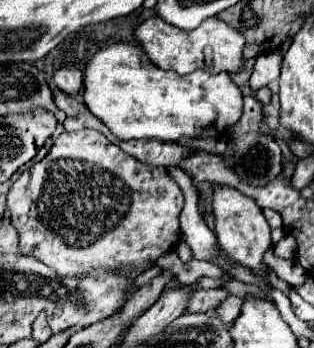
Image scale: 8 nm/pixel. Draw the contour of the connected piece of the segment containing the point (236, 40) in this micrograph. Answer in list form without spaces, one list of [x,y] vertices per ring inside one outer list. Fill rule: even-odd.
[[[149,17],[135,29],[135,37],[157,67],[175,71],[179,75],[187,75],[201,67],[209,69],[211,73],[239,73],[245,65],[243,33],[231,29],[217,17],[205,19],[195,31],[183,31],[165,23],[161,17]]]

